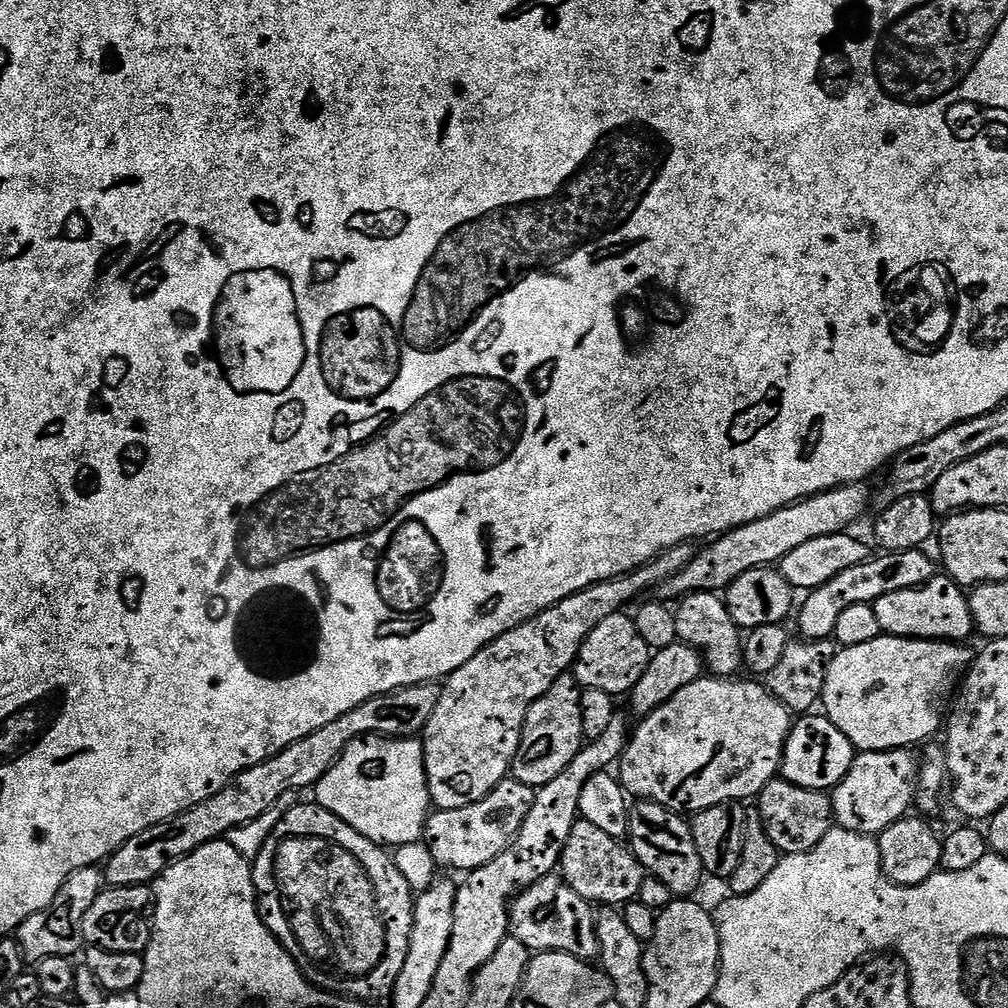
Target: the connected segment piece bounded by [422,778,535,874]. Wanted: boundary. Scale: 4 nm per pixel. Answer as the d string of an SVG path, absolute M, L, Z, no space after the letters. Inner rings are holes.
M506 778L486 798L458 810L436 810L428 817L422 840L435 863L442 869L457 868L460 874L486 866L515 838L535 796L535 791L522 782Z

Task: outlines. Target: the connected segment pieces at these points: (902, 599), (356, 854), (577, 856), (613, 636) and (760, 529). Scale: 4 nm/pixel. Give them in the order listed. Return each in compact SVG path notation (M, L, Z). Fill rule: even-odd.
M937 574L932 579L927 580L921 588L907 588L898 590L894 594L882 594L872 605L874 614L878 614L878 626L881 633L889 636L909 636L911 640L951 640L953 642L967 641L968 635L973 635L974 625L968 596L965 589L959 584L955 584L947 574Z
M296 802L296 803L293 803L293 806L292 806L292 808L293 808L293 810L294 810L294 826L296 826L296 828L298 828L298 832L290 832L290 830L278 830L278 829L276 829L276 828L273 828L273 830L272 830L272 833L271 833L271 834L269 834L269 835L268 835L268 837L267 837L267 838L266 838L266 842L265 842L265 843L264 843L264 851L263 851L263 852L260 852L260 853L259 853L259 854L258 854L258 855L257 855L257 856L255 856L255 857L254 857L254 860L255 860L255 863L253 863L253 864L252 864L252 877L253 877L253 879L255 879L255 882L256 882L256 890L257 890L257 893L259 893L259 895L257 895L257 898L256 898L256 909L257 909L257 910L258 910L258 914L259 914L259 915L260 915L260 921L262 921L262 922L263 922L263 924L264 924L264 925L265 925L265 926L266 926L266 930L270 930L270 934L271 934L271 935L272 935L272 936L273 936L273 938L275 938L275 940L277 940L277 941L278 941L278 943L279 943L279 944L281 944L281 946L283 946L283 947L284 947L284 948L286 948L286 949L287 949L287 950L288 950L288 953L289 953L289 954L290 954L290 955L291 955L291 956L293 956L293 955L294 955L294 953L296 953L296 952L312 952L312 954L316 954L316 956L322 956L322 958L332 958L332 960L336 960L336 962L340 962L340 964L342 964L342 966L344 966L344 968L348 968L348 970L356 970L356 972L360 972L360 974L362 974L362 972L364 972L364 984L348 984L348 982L346 982L346 978L344 978L344 984L338 984L338 994L339 994L339 995L341 995L341 996L350 996L350 997L353 997L353 998L355 998L355 999L357 999L357 1000L368 1000L368 999L369 999L369 998L373 998L373 997L372 997L372 996L380 996L380 995L382 995L382 994L383 994L383 992L384 992L384 995L385 995L385 994L388 994L388 993L391 993L391 990L392 990L392 988L393 988L393 986L394 986L394 985L395 985L395 984L396 984L396 979L397 979L397 978L398 978L398 974L402 974L402 962L406 962L406 950L407 950L407 949L408 949L408 946L409 946L409 944L410 944L410 934L411 934L411 933L412 933L412 922L413 922L413 914L412 914L412 905L413 905L413 903L414 903L414 893L413 893L413 890L412 890L412 888L411 888L411 886L410 886L410 885L408 885L408 884L407 884L407 882L406 882L406 878L404 878L404 877L403 877L403 876L402 876L402 874L401 874L401 872L400 872L400 870L398 870L398 868L397 868L397 867L396 867L396 865L395 865L395 862L394 862L394 860L393 860L393 857L392 857L392 856L391 856L391 855L389 855L389 853L388 853L388 852L387 852L387 851L384 851L384 850L380 850L380 851L377 851L377 848L378 848L378 846L377 846L377 844L376 844L376 843L374 843L374 841L372 841L372 840L371 840L371 839L370 839L370 838L366 838L366 837L365 837L365 836L363 836L363 835L362 835L362 834L358 834L358 830L354 830L354 829L353 829L353 828L349 828L349 826L348 826L348 824L347 824L347 823L346 823L346 822L342 822L342 818L338 818L338 817L337 817L337 816L335 816L335 815L334 815L334 814L330 814L330 813L329 813L329 812L327 812L327 811L326 811L326 810L325 810L325 809L324 809L324 808L321 808L321 807L320 807L320 805L319 805L319 804L317 804L317 803L315 803L315 802L309 802L309 804L301 804L301 803L300 803L300 802ZM373 851L377 851L377 852L380 852L380 853L378 853L378 854L377 854L377 856L376 856L376 872L375 872L375 870L374 870L374 869L372 869L372 864L371 864L371 862L370 862L370 861L368 861L368 860L369 860L369 858L370 858L370 854L371 854L371 853L372 853L372 852L373 852Z
M577 819L576 825L570 830L558 872L583 900L600 906L623 906L637 899L646 875L642 862L638 862L631 847L615 840L610 834L605 834L600 827L581 819Z
M623 611L615 612L612 616L602 618L594 630L582 642L576 655L574 675L581 689L593 688L606 690L613 698L631 693L632 688L646 674L646 666L653 658L653 649L642 642L642 634L638 634L638 626L631 615L624 616Z
M864 482L843 484L840 488L819 492L817 496L808 496L782 510L774 510L774 514L766 514L766 518L746 522L746 526L720 533L711 542L705 543L705 548L701 552L699 549L685 568L655 585L655 595L661 601L676 602L689 596L691 592L720 594L731 586L734 578L742 578L746 570L771 568L779 565L780 560L790 554L790 550L795 550L805 542L814 538L826 538L830 534L848 532L851 524L856 524L863 518L868 504L870 508L873 503L874 492L873 489L868 489L868 486Z

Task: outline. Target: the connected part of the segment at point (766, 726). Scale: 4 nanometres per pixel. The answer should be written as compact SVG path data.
M701 678L690 682L690 686L678 690L678 694L674 694L674 698L667 700L661 708L654 710L649 716L643 717L643 719L637 723L640 724L637 728L635 725L628 744L625 746L624 752L618 761L618 769L620 768L620 772L618 771L618 779L629 797L635 798L636 800L652 800L655 804L660 804L663 808L668 808L672 812L695 814L706 810L710 806L745 802L744 800L750 799L751 796L752 799L759 797L764 787L772 780L777 779L780 771L780 763L784 757L784 747L786 746L788 731L792 729L794 723L793 713L789 712L786 706L782 706L782 702L778 702L778 698L774 698L774 694L770 694L763 683L757 682L752 678L747 678L748 680L740 679L741 678Z

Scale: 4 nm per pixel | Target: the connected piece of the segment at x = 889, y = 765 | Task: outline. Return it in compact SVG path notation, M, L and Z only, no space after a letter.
M891 748L885 752L860 752L853 760L846 778L831 789L832 818L839 827L854 834L879 837L894 822L903 820L913 811L920 775L915 751Z

